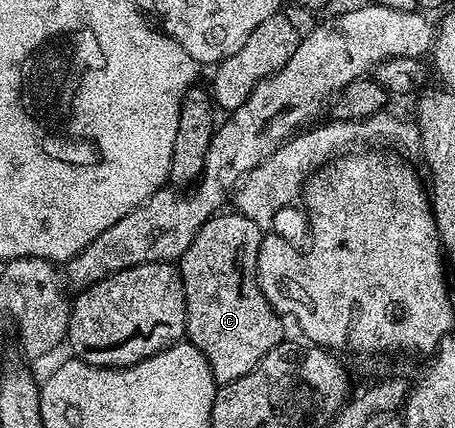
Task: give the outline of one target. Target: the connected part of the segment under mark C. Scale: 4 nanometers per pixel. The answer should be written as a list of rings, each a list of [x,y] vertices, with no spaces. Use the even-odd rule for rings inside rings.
[[[235,212],[213,214],[206,224],[194,236],[190,248],[178,259],[180,279],[184,285],[186,300],[186,324],[184,333],[210,364],[210,372],[217,384],[233,382],[246,376],[256,367],[275,346],[285,341],[285,323],[266,300],[256,275],[258,264],[258,248],[262,237],[262,227],[254,224],[254,220],[246,220],[246,216]]]

